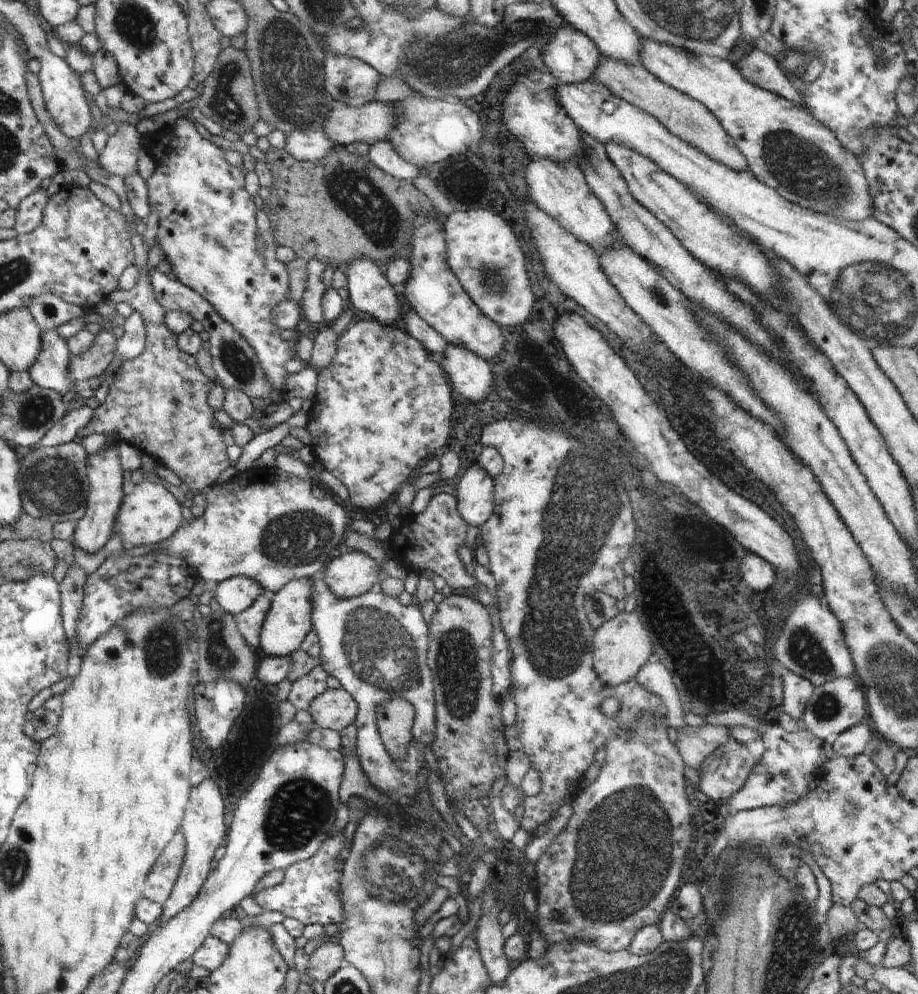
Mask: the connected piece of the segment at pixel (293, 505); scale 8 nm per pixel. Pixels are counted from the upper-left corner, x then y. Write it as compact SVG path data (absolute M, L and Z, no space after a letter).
M276 466L264 467L262 470L250 468L245 472L238 472L230 479L230 481L224 484L214 483L205 491L206 508L199 517L193 516L189 521L182 522L182 524L176 529L176 532L172 534L169 539L166 539L157 545L150 546L148 549L142 550L142 552L147 551L162 553L170 555L171 557L182 559L188 566L194 568L194 570L198 572L199 578L203 578L205 582L212 580L212 582L221 583L229 578L246 577L255 580L269 595L277 593L290 581L299 578L310 579L316 573L324 572L324 566L326 566L326 562L328 562L328 558L330 558L330 552L338 546L338 543L342 540L344 533L349 530L349 525L352 521L347 517L345 510L340 507L336 501L328 498L318 499L314 497L314 495L312 495L311 488L312 486L310 486L309 482L304 482L304 480L300 480L300 478L294 476L293 474L282 472Z

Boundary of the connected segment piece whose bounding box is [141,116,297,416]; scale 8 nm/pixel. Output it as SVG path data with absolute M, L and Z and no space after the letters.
M183 116L178 117L170 127L161 127L153 133L141 135L143 148L158 162L154 173L146 181L149 207L158 218L157 241L164 251L165 259L171 264L176 280L199 292L256 351L258 360L273 386L270 399L258 399L254 402L258 416L270 412L275 402L286 399L283 386L284 377L288 373L284 364L297 358L294 341L280 338L281 330L274 326L271 315L274 306L288 299L288 271L286 265L276 257L275 244L266 244L263 253L257 253L256 205L253 196L244 188L244 174L224 158L225 151L201 135L200 129L187 116Z

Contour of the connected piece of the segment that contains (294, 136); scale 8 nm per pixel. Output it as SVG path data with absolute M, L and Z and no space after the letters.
M314 129L293 130L285 142L284 150L300 162L321 159L335 145L322 131Z

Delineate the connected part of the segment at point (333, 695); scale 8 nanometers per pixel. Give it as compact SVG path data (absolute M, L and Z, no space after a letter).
M327 688L320 696L310 701L307 711L316 728L340 732L355 722L357 704L346 690Z

